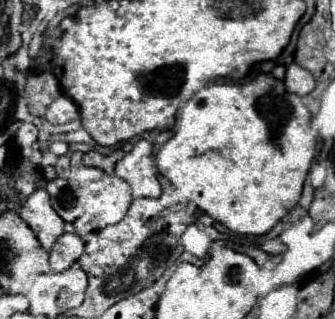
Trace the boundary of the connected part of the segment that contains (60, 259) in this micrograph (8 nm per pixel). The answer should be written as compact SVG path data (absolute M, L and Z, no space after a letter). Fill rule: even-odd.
M62 234L52 250L50 250L50 264L54 272L62 272L70 268L84 252L84 242L78 234Z

